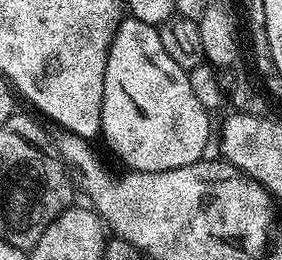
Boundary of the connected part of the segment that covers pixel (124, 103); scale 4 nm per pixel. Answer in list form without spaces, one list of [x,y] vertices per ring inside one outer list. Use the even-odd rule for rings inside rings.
[[[132,17],[122,18],[107,53],[103,73],[100,134],[105,143],[131,171],[166,171],[188,167],[206,154],[210,112],[203,109],[191,93],[187,71],[163,49],[158,28]]]

